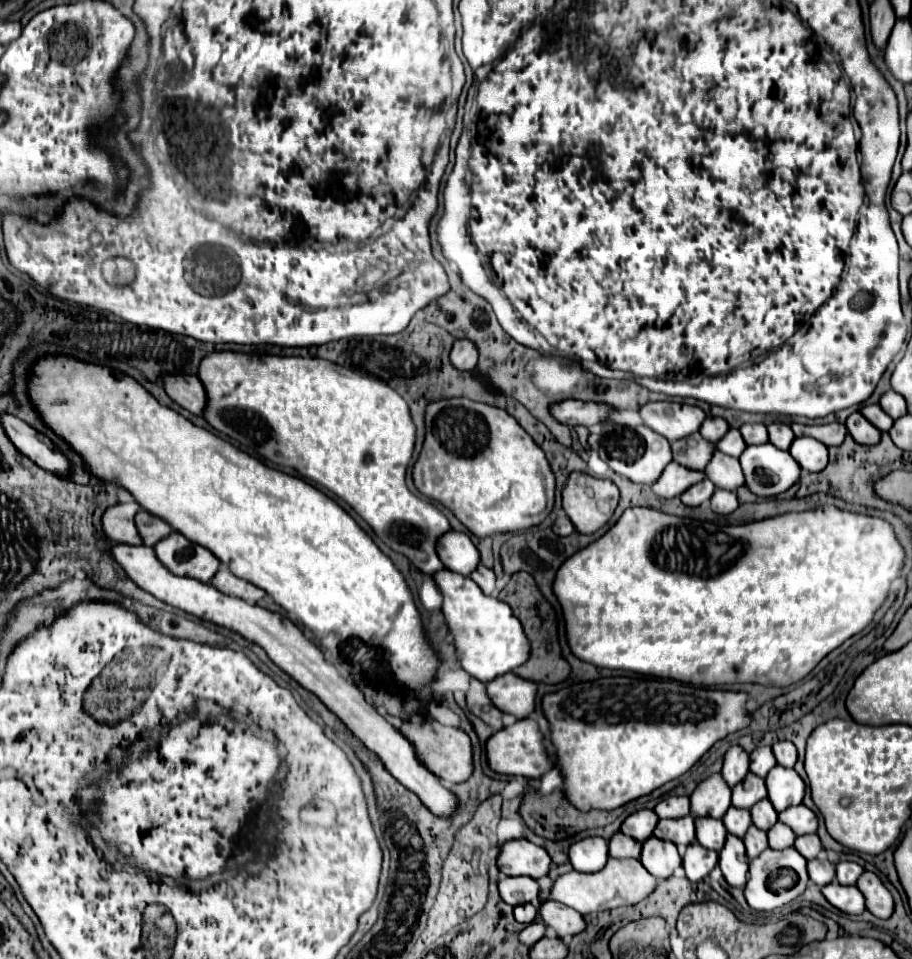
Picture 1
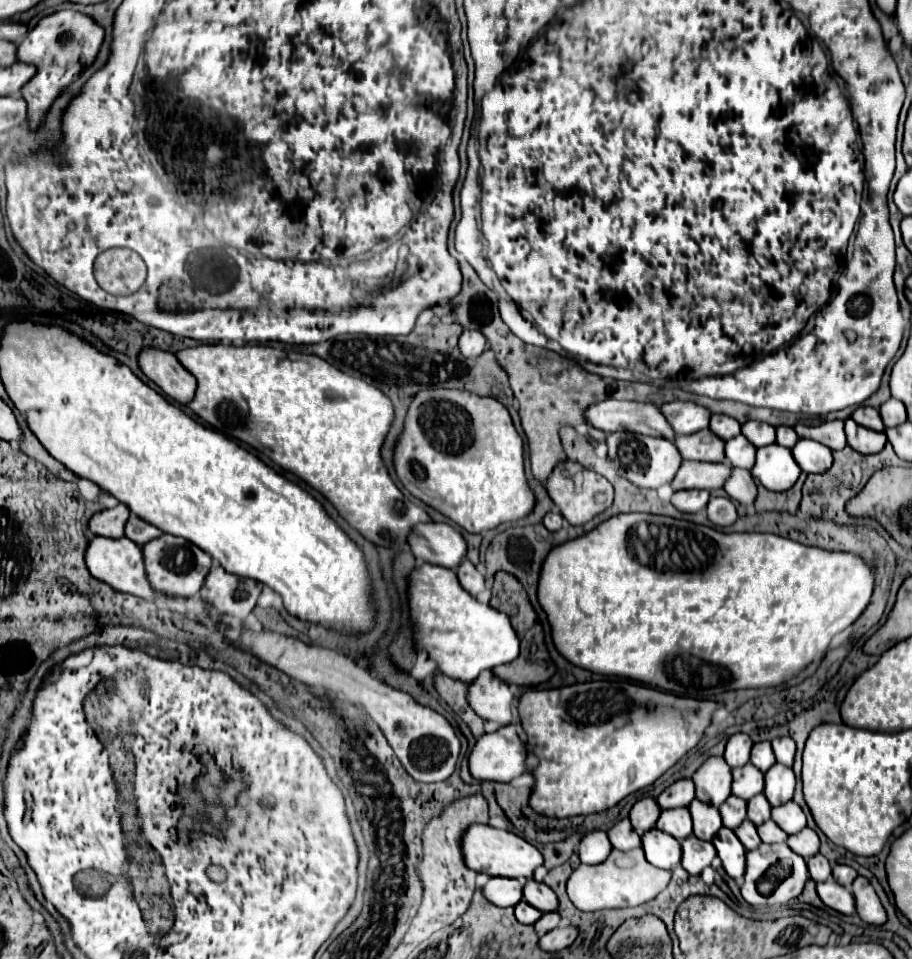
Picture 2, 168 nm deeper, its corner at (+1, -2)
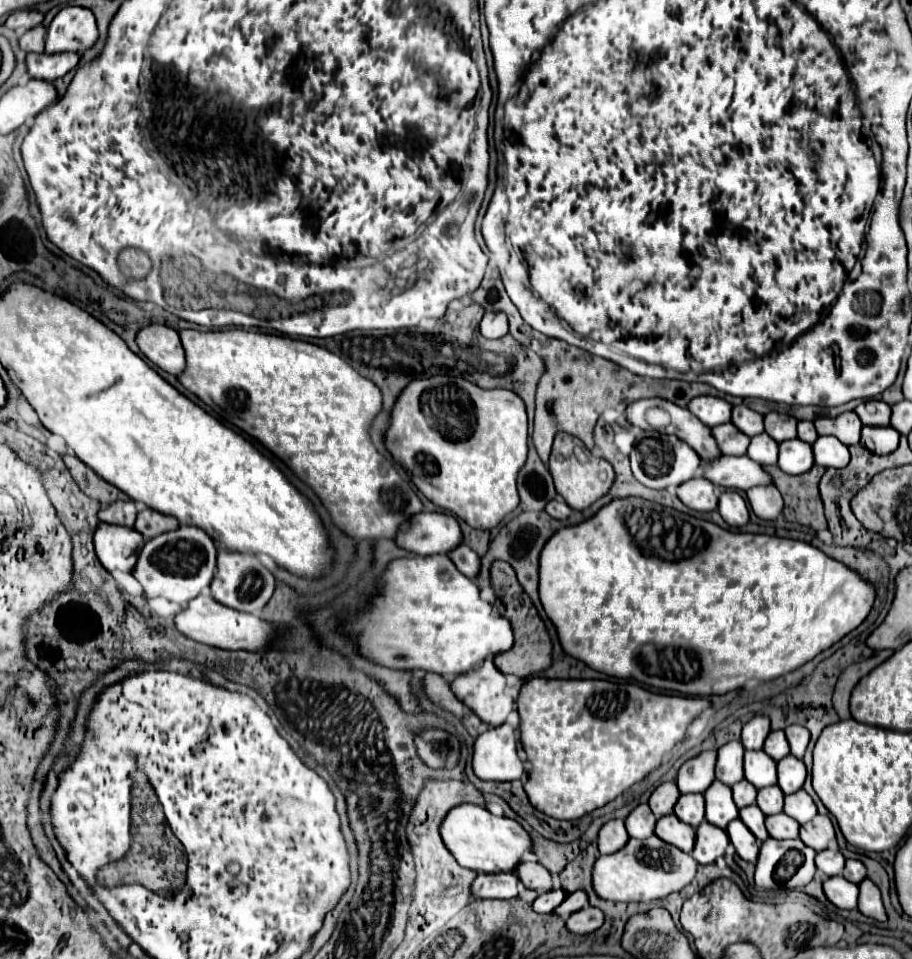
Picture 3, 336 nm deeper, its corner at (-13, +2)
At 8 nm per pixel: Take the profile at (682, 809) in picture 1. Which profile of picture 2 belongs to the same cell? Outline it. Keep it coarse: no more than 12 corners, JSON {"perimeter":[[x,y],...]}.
{"perimeter":[[682,779],[664,789],[656,801],[662,809],[688,807],[694,783]]}

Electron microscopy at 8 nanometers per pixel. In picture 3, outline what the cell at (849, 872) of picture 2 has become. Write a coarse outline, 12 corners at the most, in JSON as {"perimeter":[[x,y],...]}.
{"perimeter":[[846,859],[842,875],[858,885],[866,877],[866,867],[856,859]]}

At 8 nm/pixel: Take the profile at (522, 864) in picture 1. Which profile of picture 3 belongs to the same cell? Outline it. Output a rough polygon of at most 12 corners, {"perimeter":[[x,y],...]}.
{"perimeter":[[480,805],[446,813],[442,843],[476,873],[510,873],[530,835]]}

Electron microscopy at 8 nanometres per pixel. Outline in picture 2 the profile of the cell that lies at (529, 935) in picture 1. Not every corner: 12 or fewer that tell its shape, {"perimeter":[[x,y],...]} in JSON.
{"perimeter":[[544,913],[534,923],[538,937],[560,923],[560,913]]}

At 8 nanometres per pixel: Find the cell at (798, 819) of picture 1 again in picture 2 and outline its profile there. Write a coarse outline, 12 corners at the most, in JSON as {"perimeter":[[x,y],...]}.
{"perimeter":[[794,801],[774,807],[772,821],[788,835],[806,827],[806,815]]}

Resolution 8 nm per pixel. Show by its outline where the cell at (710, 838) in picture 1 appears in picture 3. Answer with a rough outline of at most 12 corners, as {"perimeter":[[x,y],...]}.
{"perimeter":[[714,781],[706,789],[706,821],[726,829],[738,819],[732,789]]}

